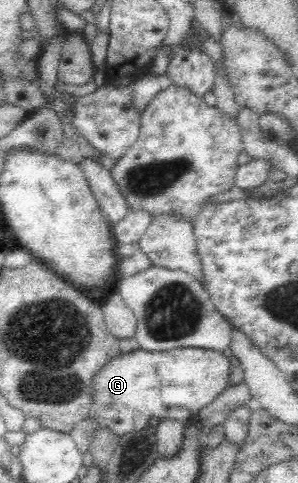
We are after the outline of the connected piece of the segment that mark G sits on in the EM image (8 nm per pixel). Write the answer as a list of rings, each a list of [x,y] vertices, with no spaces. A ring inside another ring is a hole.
[[[184,348],[150,352],[138,349],[122,353],[107,362],[94,377],[94,404],[89,416],[94,417],[100,427],[110,429],[119,437],[145,429],[151,416],[187,422],[195,419],[202,408],[210,406],[230,388],[230,367],[230,359],[220,350]]]

